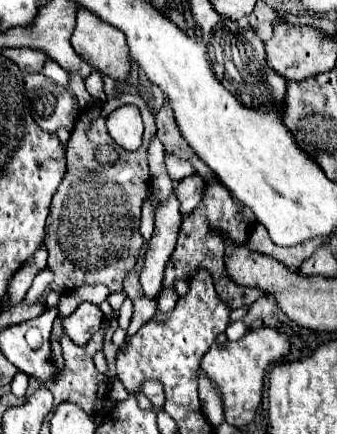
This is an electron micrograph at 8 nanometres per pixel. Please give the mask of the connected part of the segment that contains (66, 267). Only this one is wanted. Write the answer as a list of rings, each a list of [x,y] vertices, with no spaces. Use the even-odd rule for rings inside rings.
[[[125,93],[125,95],[117,97],[115,101],[103,103],[101,107],[87,109],[79,115],[79,121],[67,143],[67,173],[65,173],[57,193],[53,195],[51,213],[47,217],[47,227],[45,227],[45,233],[47,233],[45,245],[49,249],[47,265],[55,273],[55,285],[61,285],[65,289],[77,289],[81,285],[99,285],[101,283],[101,285],[107,285],[107,289],[111,293],[123,291],[123,277],[127,275],[127,271],[131,271],[135,267],[139,253],[143,249],[143,243],[145,243],[139,233],[139,219],[141,219],[141,203],[143,203],[143,199],[149,191],[149,183],[151,183],[149,165],[147,165],[147,149],[149,149],[149,143],[153,137],[155,137],[155,117],[139,95]],[[121,105],[139,107],[143,123],[145,123],[143,145],[137,151],[125,151],[121,147],[115,147],[115,149],[119,149],[121,159],[115,165],[99,165],[93,151],[101,143],[113,145],[113,139],[107,131],[105,121],[107,121],[107,115]]]

